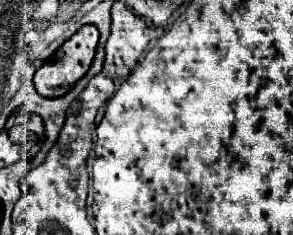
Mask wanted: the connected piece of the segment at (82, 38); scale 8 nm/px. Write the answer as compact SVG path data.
M83 25L71 39L67 39L35 73L37 93L43 97L61 97L87 73L99 31L93 25Z

